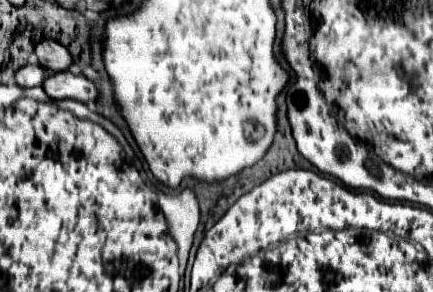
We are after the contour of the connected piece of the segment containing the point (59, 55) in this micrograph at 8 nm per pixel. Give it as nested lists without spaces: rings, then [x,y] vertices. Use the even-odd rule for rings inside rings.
[[[44,39],[36,43],[34,53],[38,57],[38,63],[44,65],[44,69],[56,73],[56,71],[66,71],[68,65],[72,63],[72,57],[64,45],[60,45],[54,39]]]

